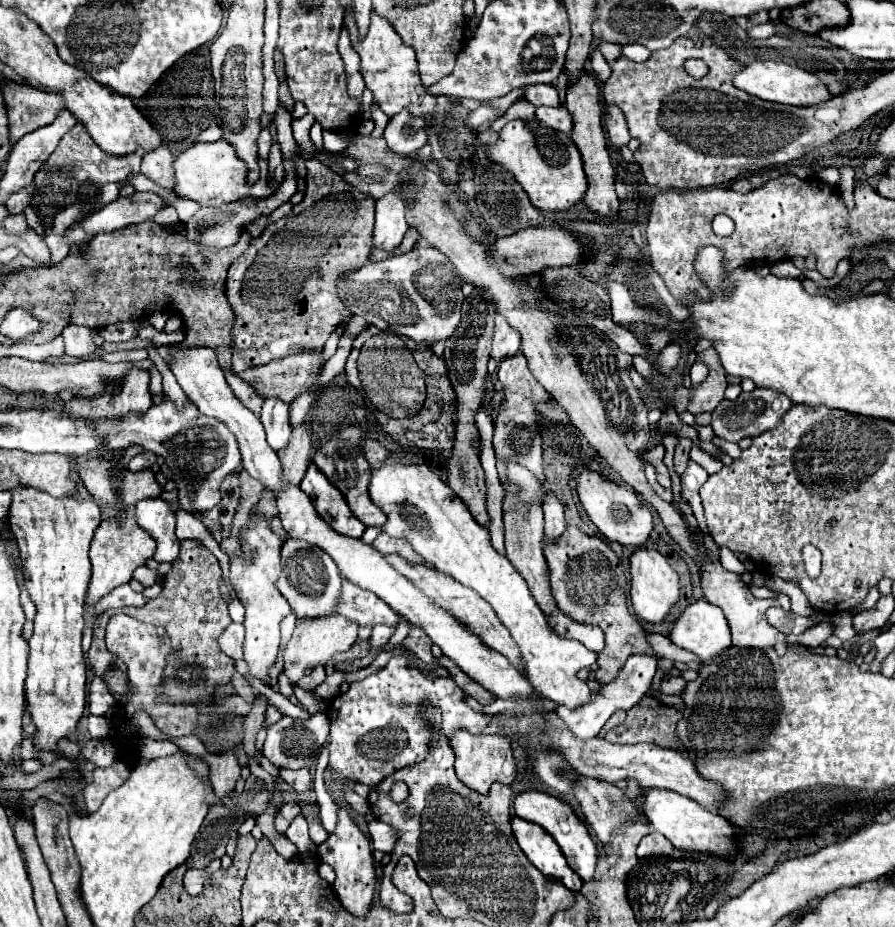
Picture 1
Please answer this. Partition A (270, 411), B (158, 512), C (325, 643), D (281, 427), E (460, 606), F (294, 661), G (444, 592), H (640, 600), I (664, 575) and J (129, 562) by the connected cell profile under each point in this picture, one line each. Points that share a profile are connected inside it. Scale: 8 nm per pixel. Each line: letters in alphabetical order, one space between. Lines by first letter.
A D
B
C F
E G
H I
J

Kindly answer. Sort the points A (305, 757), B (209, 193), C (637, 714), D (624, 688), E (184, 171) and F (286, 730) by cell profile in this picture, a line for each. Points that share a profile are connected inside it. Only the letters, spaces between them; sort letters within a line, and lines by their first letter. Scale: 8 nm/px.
A F
B E
C
D

